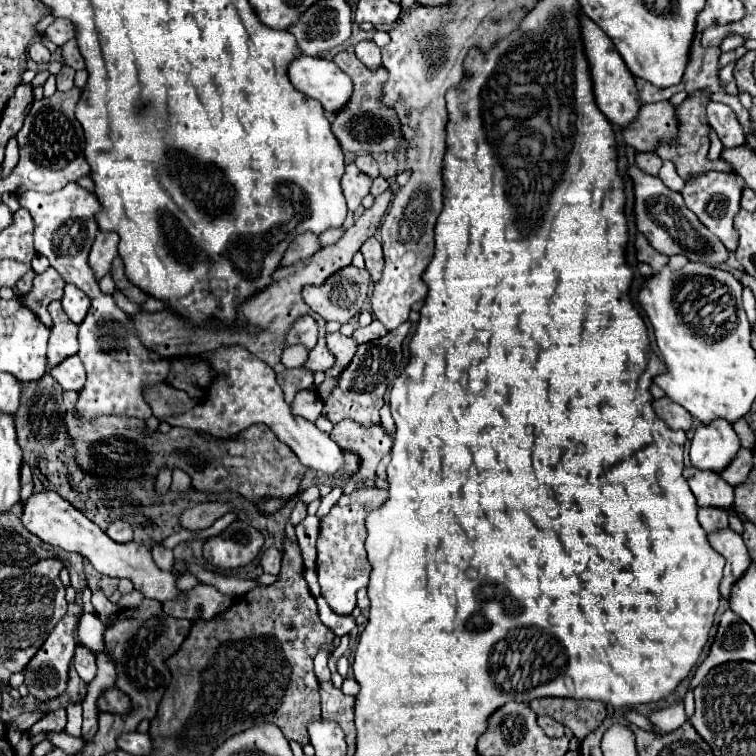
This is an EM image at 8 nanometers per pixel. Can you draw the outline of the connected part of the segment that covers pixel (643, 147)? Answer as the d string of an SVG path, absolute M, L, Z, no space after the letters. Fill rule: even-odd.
M669 102L643 104L637 118L627 128L623 128L625 144L639 152L653 152L661 140L671 140L675 134L675 108Z

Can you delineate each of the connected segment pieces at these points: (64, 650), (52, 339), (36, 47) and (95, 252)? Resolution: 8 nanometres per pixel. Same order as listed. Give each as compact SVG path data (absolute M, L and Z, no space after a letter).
M77 602L69 604L67 614L63 616L63 620L55 626L55 630L51 632L51 636L43 642L43 646L39 648L39 652L35 654L35 658L27 664L27 668L23 670L25 674L25 684L29 686L29 694L35 696L41 702L47 702L59 694L63 694L65 684L67 684L67 670L69 670L69 662L73 658L73 650L75 650L75 628L77 628L77 620L81 616L81 606Z
M55 300L49 304L49 314L53 318L53 328L49 336L49 350L47 360L51 366L59 364L63 358L77 354L77 324L73 324L61 308L61 302Z
M33 42L33 44L29 46L29 56L31 56L31 60L35 60L37 64L49 62L49 50L47 50L41 42Z
M103 230L97 232L97 238L89 254L89 266L93 268L97 278L109 272L111 262L117 256L117 244L119 244L119 236L115 232L103 232Z

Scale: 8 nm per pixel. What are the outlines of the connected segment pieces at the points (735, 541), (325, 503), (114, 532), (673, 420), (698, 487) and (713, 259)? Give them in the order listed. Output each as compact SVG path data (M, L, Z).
M731 528L717 530L715 534L709 534L709 542L725 558L725 570L723 570L723 578L721 578L721 594L727 598L729 588L733 586L733 582L737 582L745 574L745 570L751 564L751 558L749 558L749 552L745 548L741 534L737 534Z
M333 486L333 490L331 490L327 496L323 496L323 498L321 498L321 506L319 506L319 510L317 510L317 516L319 516L319 518L323 518L323 516L331 510L331 506L341 498L341 494L343 494L343 488Z
M123 520L113 522L105 532L107 532L107 536L109 536L111 540L117 540L117 542L129 542L129 540L133 540L133 530L131 530L131 526L129 526L127 522L123 522Z
M663 396L659 400L653 400L653 410L673 430L689 430L691 424L693 424L693 416L687 410L683 410L683 406L675 404L667 396Z
M687 466L683 470L683 476L691 488L691 492L697 498L699 506L719 506L719 508L731 508L733 506L733 488L723 482L721 474L715 474L713 470L699 470L695 466Z
M629 166L627 174L633 180L633 192L635 192L633 212L635 212L637 228L649 238L651 246L657 252L663 252L667 256L687 254L691 262L703 262L709 266L721 266L727 260L727 248L683 204L683 196L679 192L669 190L657 176L649 176L641 172L637 166Z

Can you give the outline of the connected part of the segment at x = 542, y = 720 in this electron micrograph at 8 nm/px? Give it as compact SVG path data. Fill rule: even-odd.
M539 716L537 720L539 720L539 726L543 728L543 732L545 732L547 736L551 736L551 738L561 738L561 736L565 734L565 728L563 728L559 722L555 722L553 718L549 718L549 716Z

